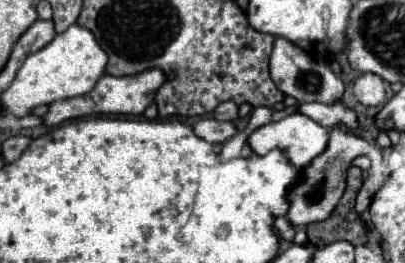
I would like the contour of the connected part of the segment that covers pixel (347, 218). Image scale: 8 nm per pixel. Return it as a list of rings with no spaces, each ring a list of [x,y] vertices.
[[[342,199],[336,205],[336,211],[326,221],[312,223],[306,227],[308,239],[316,247],[326,247],[334,241],[348,241],[352,245],[366,243],[366,227],[358,213],[354,211],[354,199]]]

